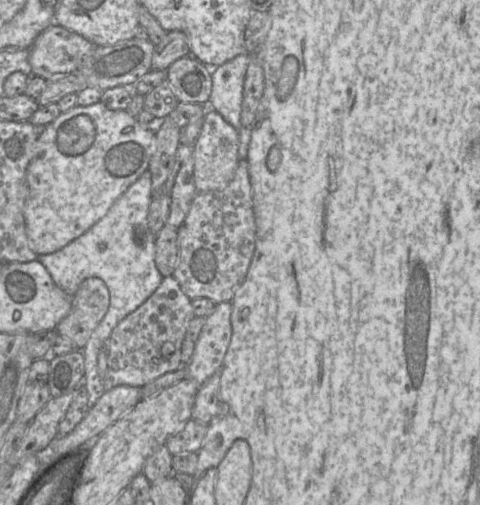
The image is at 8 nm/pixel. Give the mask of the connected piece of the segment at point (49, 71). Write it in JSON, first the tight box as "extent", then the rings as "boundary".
{"extent":[30,24,96,80],"boundary":[[[53,24],[37,36],[30,49],[31,76],[56,80],[75,73],[96,48],[83,36]]]}

